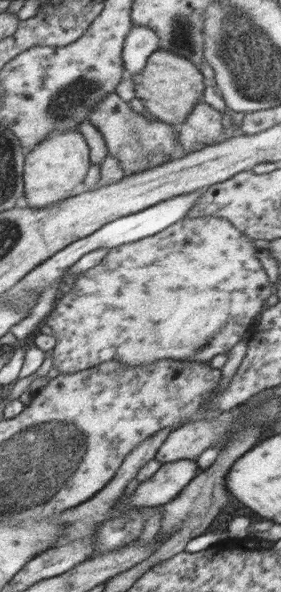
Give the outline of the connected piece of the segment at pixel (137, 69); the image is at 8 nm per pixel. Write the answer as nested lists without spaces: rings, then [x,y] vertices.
[[[132,25],[130,32],[123,43],[122,59],[124,62],[124,69],[128,71],[126,77],[137,75],[144,70],[149,56],[151,56],[159,47],[159,39],[157,34],[150,28],[144,25]]]

